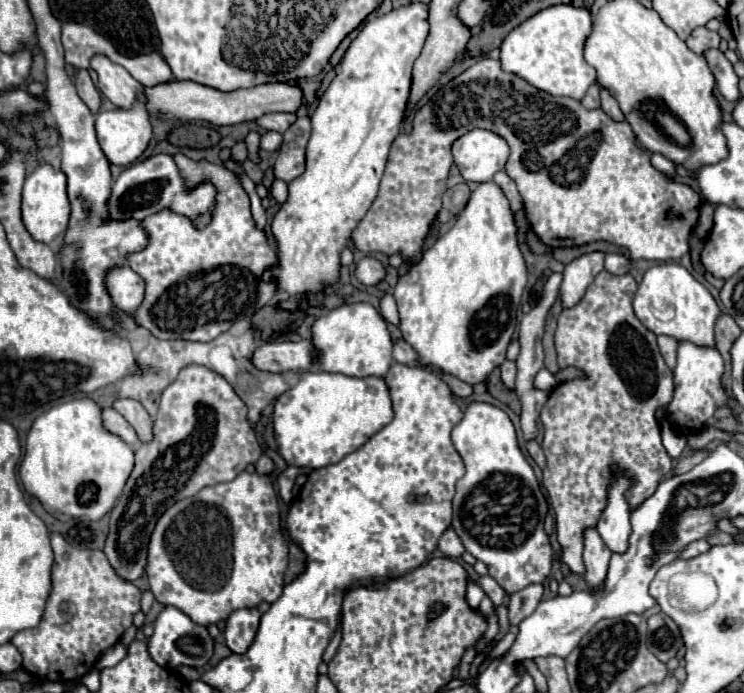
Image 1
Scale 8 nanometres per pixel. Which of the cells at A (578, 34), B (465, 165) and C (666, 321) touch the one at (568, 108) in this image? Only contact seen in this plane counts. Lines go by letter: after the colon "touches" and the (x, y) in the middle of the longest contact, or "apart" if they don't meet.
A: touches (535, 86)
B: touches (486, 130)
C: touches (666, 261)

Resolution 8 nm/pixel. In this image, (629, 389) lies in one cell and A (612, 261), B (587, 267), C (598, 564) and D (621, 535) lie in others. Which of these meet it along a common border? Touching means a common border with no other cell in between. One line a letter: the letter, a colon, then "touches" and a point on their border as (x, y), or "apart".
A: touches (616, 273)
B: touches (585, 290)
C: touches (583, 550)
D: touches (608, 485)

